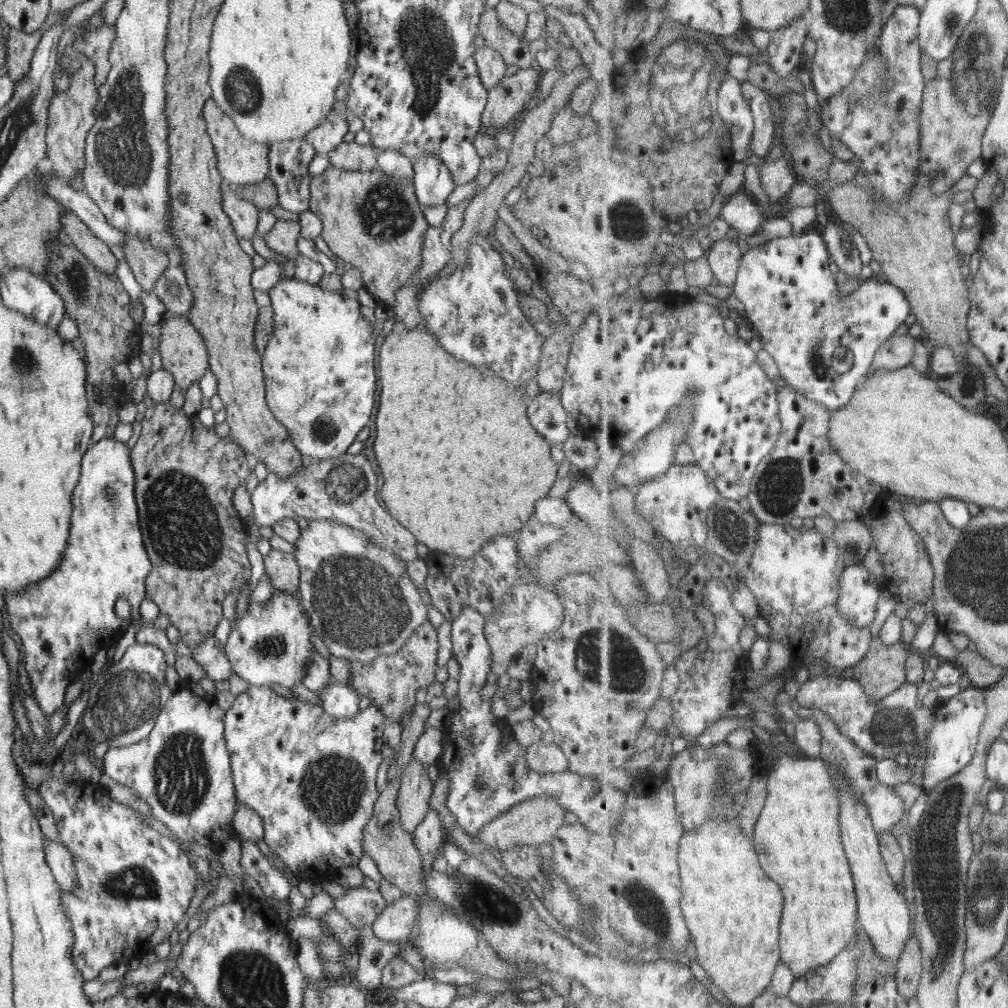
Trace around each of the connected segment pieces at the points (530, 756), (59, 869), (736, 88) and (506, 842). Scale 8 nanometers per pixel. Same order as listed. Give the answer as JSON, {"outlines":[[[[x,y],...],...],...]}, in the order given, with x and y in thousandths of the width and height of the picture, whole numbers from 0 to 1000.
{"outlines":[[[[534,736],[523,741],[522,756],[531,768],[564,766],[563,752],[550,736],[543,739]]],[[[44,830],[44,847],[46,847],[47,859],[50,860],[55,875],[61,884],[72,885],[74,877],[74,867],[71,847],[62,836],[52,834]]],[[[725,74],[720,77],[719,83],[716,84],[715,92],[713,93],[713,107],[714,113],[720,118],[722,124],[726,125],[730,160],[742,161],[742,157],[748,153],[746,142],[750,138],[750,109],[746,107],[744,99],[742,99],[740,92],[738,92],[737,81],[732,79],[732,77]]],[[[531,791],[527,795],[521,795],[514,798],[510,798],[508,802],[504,803],[501,807],[494,809],[490,813],[480,818],[473,829],[486,839],[486,841],[492,841],[497,845],[502,844],[502,841],[510,841],[510,839],[516,839],[516,837],[528,837],[528,833],[534,831],[534,827],[544,827],[548,834],[550,827],[557,821],[560,816],[560,810],[563,806],[561,801],[558,801],[555,796],[552,796],[550,791],[540,792]]]]}

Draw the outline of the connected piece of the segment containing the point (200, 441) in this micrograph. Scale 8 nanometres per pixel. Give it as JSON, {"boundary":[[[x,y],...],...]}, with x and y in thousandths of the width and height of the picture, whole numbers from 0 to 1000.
{"boundary":[[[170,399],[151,402],[144,411],[144,419],[141,423],[141,431],[136,438],[135,442],[130,445],[130,462],[133,465],[134,494],[137,502],[138,520],[145,548],[151,559],[151,565],[143,575],[144,591],[149,592],[153,599],[157,600],[158,609],[165,610],[169,619],[173,620],[179,627],[179,633],[188,643],[194,642],[200,638],[202,632],[212,630],[214,621],[220,614],[220,597],[227,588],[234,588],[241,579],[249,573],[249,560],[244,548],[244,540],[247,539],[247,530],[244,525],[244,517],[240,516],[230,501],[230,492],[234,484],[244,480],[249,464],[247,464],[244,455],[244,448],[234,440],[229,433],[218,435],[213,431],[212,424],[205,427],[195,417],[195,413],[185,412],[182,405],[172,405]]]}

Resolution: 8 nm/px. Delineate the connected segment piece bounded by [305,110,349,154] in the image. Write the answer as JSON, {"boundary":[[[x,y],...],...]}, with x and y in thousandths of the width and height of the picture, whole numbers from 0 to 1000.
{"boundary":[[[329,109],[315,126],[304,132],[303,138],[312,146],[313,151],[326,153],[344,136],[346,130],[342,114]]]}

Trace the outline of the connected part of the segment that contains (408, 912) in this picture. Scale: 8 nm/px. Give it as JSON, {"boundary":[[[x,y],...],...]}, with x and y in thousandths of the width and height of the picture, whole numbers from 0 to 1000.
{"boundary":[[[400,889],[389,896],[371,913],[370,927],[379,934],[405,932],[411,913],[415,912],[416,898],[407,889]]]}

